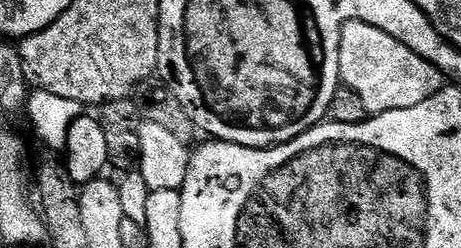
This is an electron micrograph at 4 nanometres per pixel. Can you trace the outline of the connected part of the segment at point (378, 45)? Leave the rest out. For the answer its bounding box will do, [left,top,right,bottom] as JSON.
[339,22,445,116]

